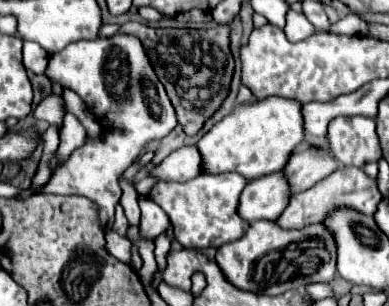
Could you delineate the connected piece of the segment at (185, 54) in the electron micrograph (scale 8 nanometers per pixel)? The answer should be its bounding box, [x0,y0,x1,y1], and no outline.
[119,21,235,135]

